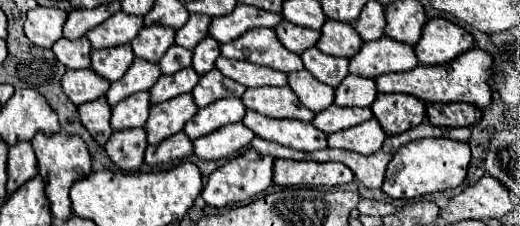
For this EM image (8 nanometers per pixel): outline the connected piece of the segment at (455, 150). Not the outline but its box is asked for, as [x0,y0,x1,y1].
[382,137,470,199]

